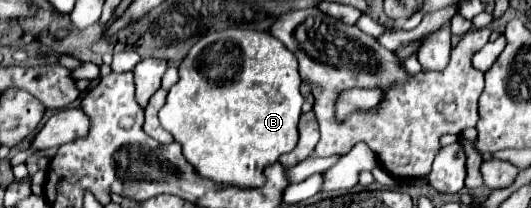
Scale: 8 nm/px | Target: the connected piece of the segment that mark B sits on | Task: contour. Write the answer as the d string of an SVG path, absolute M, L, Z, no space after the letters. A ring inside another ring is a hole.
M227 28L227 30L219 30L219 32L209 32L205 36L201 36L193 48L189 50L189 54L183 58L181 66L179 66L179 82L169 90L167 94L167 102L165 106L159 110L159 120L161 126L173 134L175 142L179 142L183 146L183 156L199 170L199 174L203 174L205 178L211 178L215 182L223 182L227 186L247 186L247 188L255 188L255 186L263 186L265 176L263 176L263 168L277 162L281 154L291 152L297 144L297 122L299 122L299 114L301 114L301 104L303 104L303 96L299 92L299 70L297 70L297 58L283 46L283 42L279 42L275 36L271 36L269 32L261 32L261 30L245 30L245 28Z

